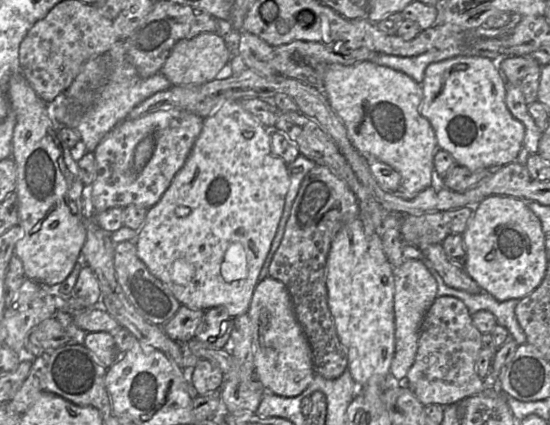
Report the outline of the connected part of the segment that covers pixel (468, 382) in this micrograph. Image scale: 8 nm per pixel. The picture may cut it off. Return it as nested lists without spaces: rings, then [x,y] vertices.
[[[437,297],[423,319],[417,354],[408,371],[405,384],[424,406],[441,405],[445,407],[450,404],[458,404],[466,398],[492,389],[487,388],[484,380],[476,372],[476,361],[481,349],[482,334],[474,326],[465,304],[455,297]]]

